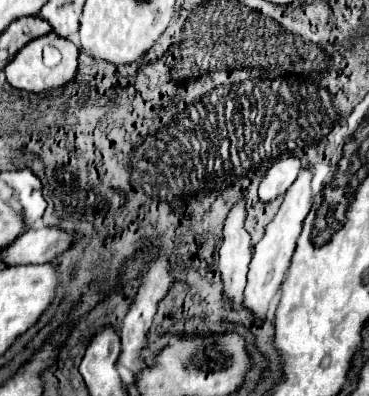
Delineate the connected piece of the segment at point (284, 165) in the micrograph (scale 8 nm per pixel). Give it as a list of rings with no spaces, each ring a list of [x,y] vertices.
[[[283,158],[277,160],[271,170],[267,170],[261,186],[259,186],[259,200],[261,202],[271,202],[277,196],[285,194],[289,186],[297,180],[301,170],[301,162],[297,158]]]

